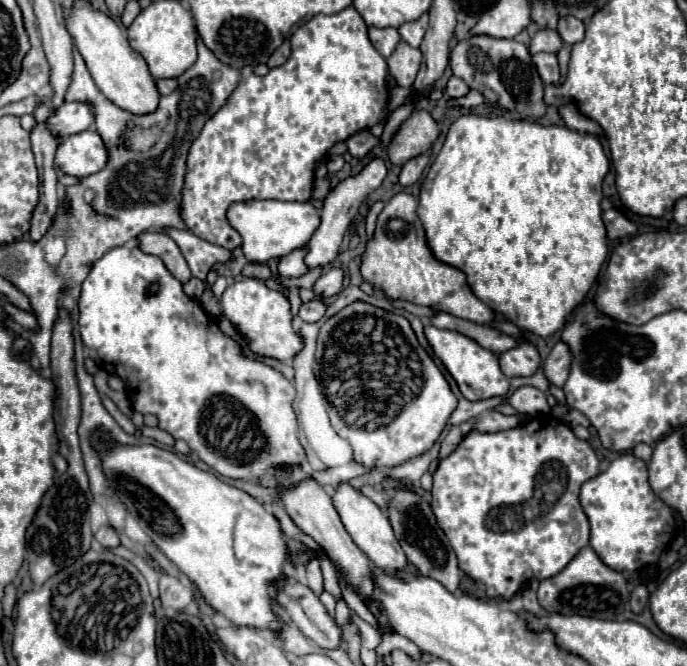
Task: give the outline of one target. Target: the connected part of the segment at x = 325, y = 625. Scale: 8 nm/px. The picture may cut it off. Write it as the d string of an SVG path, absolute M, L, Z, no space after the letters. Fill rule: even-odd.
M289 577L283 579L277 601L289 621L299 627L305 637L309 637L323 649L341 647L341 627L335 623L335 619L327 613L319 597L315 597L307 585Z

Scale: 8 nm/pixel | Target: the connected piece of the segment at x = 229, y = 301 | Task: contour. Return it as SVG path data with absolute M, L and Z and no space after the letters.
M241 279L229 285L221 297L223 315L241 331L241 335L247 339L249 349L255 355L273 357L279 361L291 361L295 359L295 353L303 349L303 337L299 337L299 331L293 329L293 315L289 307L289 299L275 289L269 289L259 279Z

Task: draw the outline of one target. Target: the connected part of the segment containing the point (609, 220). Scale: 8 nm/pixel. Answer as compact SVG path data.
M607 209L603 213L603 219L605 219L605 225L607 225L607 237L609 239L623 239L627 235L637 233L637 225L615 209Z

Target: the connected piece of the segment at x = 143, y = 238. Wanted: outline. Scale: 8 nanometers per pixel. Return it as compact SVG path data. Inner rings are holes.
M147 231L147 233L139 233L137 235L137 245L139 249L143 249L143 253L151 253L157 255L165 267L181 281L189 281L191 279L191 271L187 267L185 257L181 255L177 243L165 235L163 231Z

